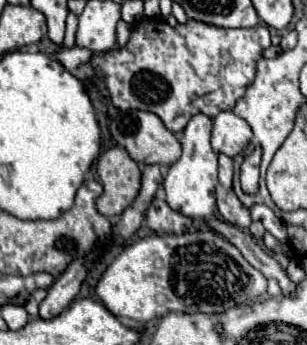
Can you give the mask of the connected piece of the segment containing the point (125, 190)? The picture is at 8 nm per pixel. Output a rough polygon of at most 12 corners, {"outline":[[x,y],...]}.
{"outline":[[114,146],[100,154],[96,208],[114,218],[140,190],[140,166]]}

